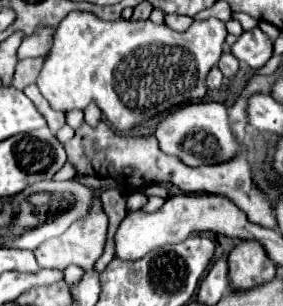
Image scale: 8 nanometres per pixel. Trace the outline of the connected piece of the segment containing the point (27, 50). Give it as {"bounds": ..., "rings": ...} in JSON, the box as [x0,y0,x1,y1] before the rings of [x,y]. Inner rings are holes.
{"bounds":[17,26,53,60],"rings":[[[43,26],[39,28],[39,32],[33,36],[27,36],[23,40],[23,44],[19,46],[19,52],[17,52],[17,60],[25,60],[25,58],[39,58],[39,56],[47,56],[47,52],[51,50],[51,44],[53,44],[53,32],[49,26]]]}

